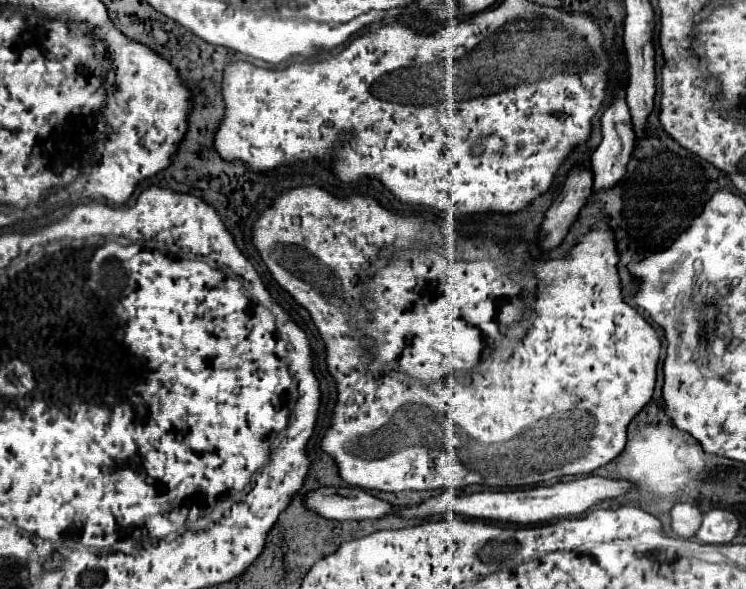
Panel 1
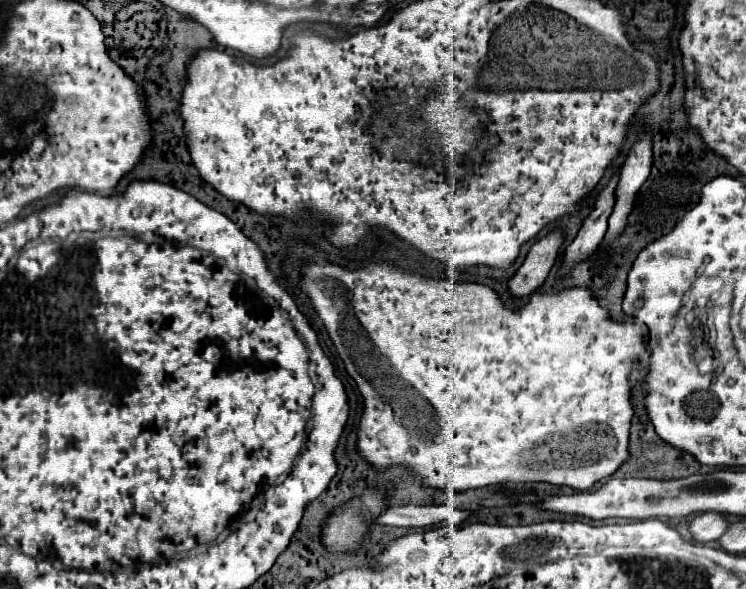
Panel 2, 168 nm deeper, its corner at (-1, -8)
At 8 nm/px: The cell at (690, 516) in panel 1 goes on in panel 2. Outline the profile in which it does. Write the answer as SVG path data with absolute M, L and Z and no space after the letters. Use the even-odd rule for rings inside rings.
M703 513L697 515L691 523L691 533L699 543L717 541L729 527L729 521L721 513Z

